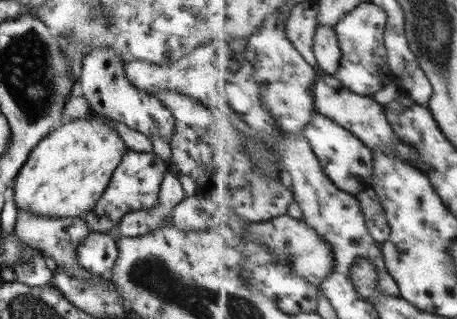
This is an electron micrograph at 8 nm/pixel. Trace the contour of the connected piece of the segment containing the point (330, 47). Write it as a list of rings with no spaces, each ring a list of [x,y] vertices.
[[[319,25],[317,35],[314,36],[314,54],[326,74],[336,76],[341,70],[343,50],[340,48],[340,41],[337,27]]]

